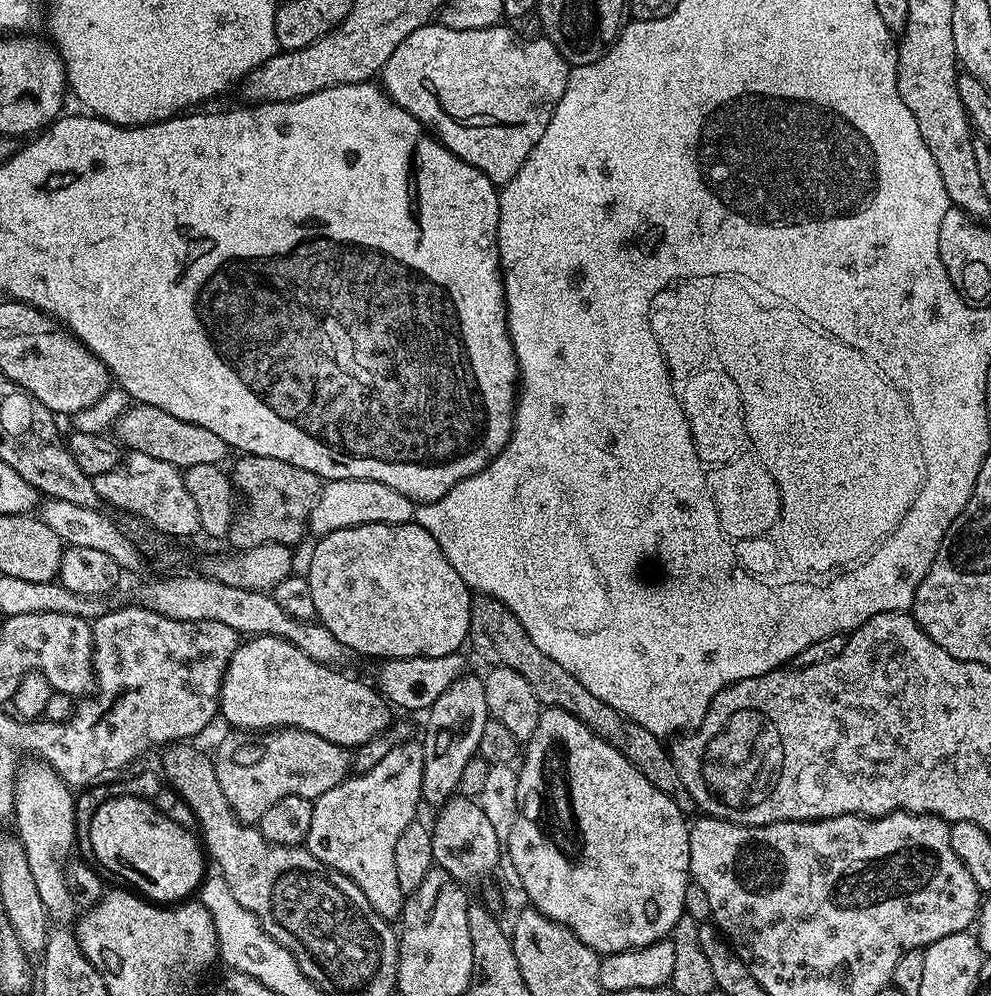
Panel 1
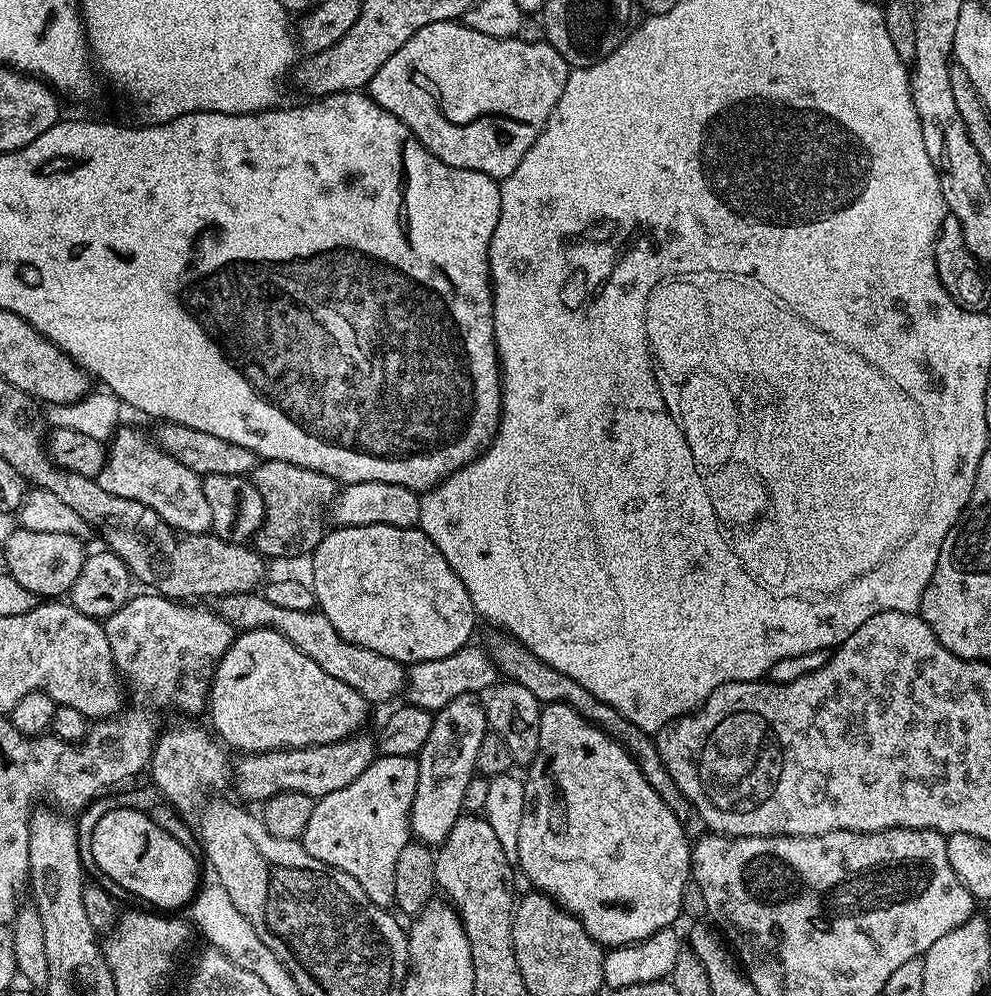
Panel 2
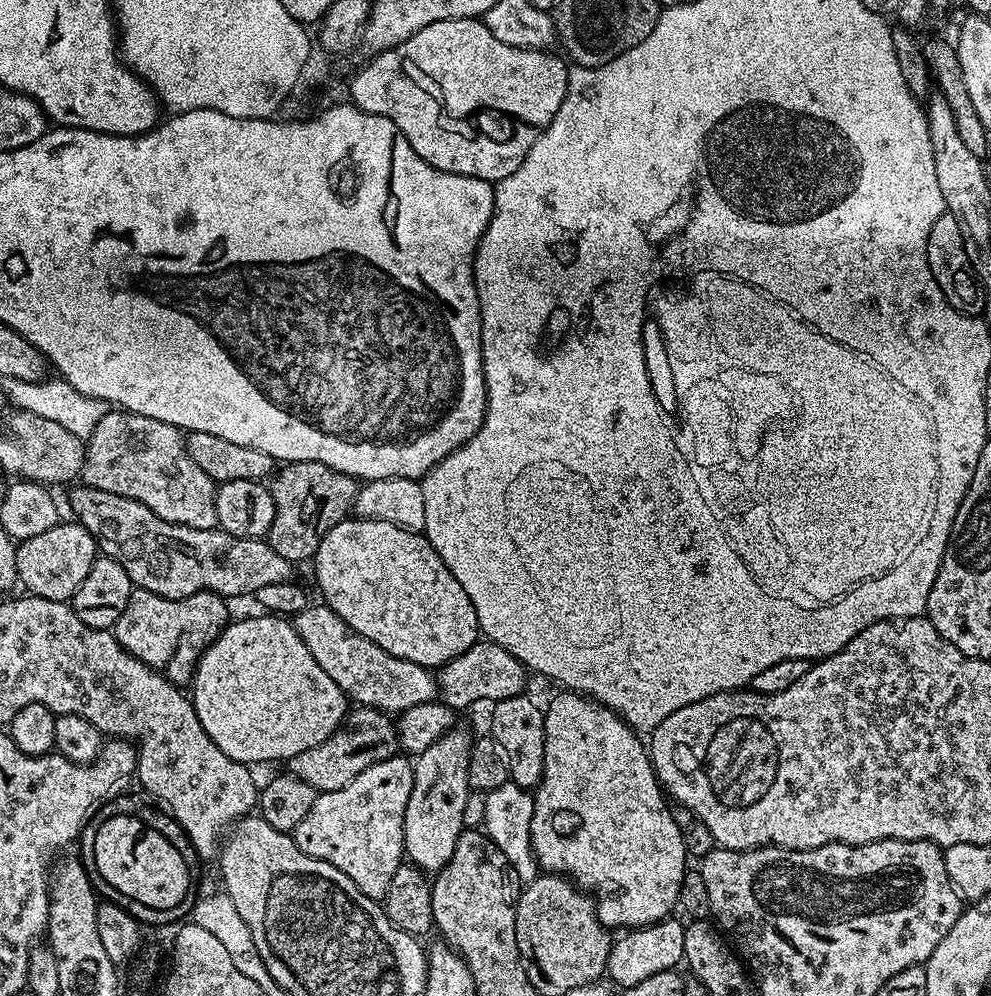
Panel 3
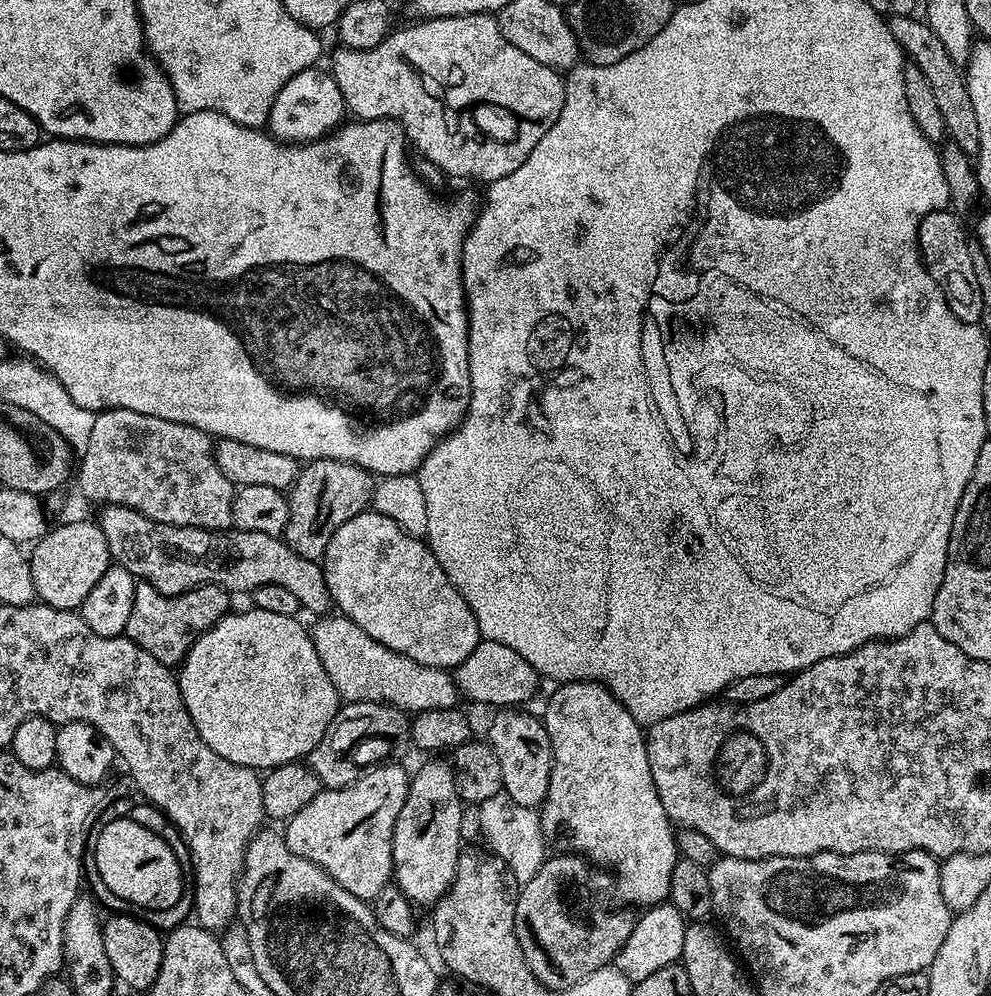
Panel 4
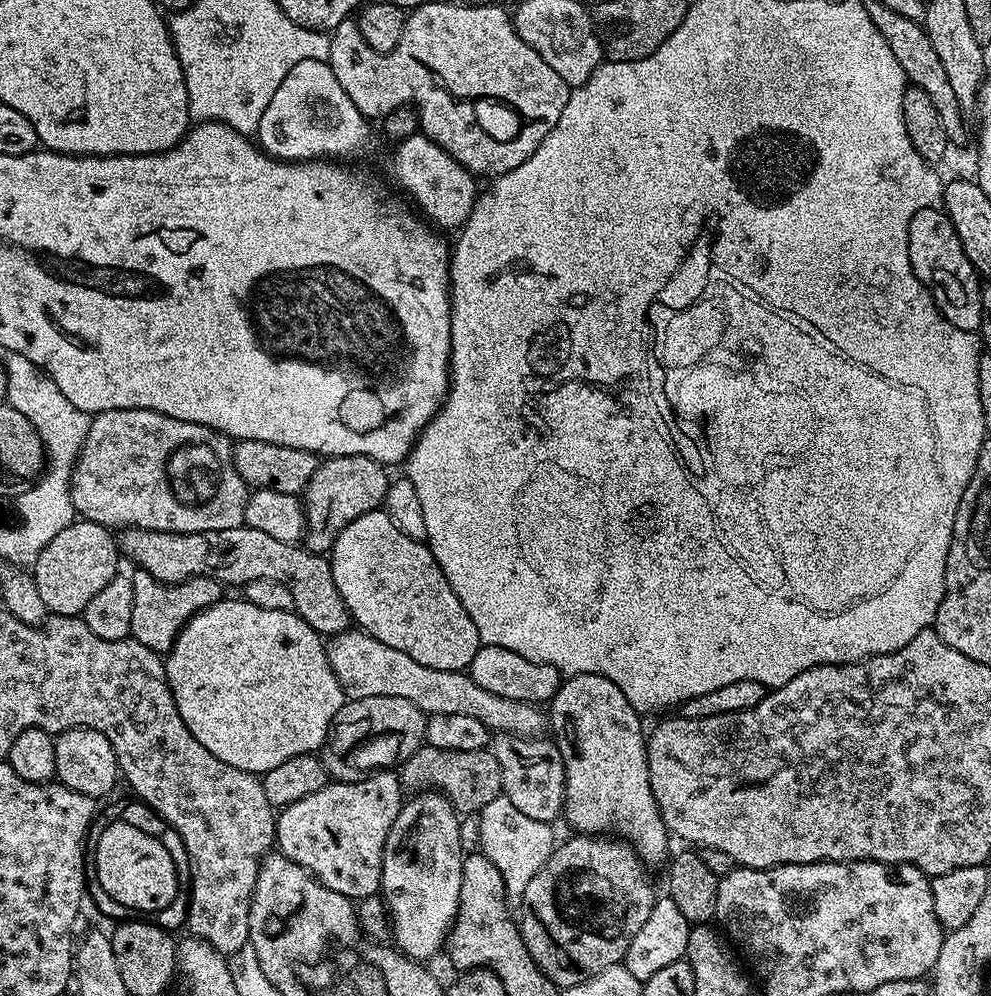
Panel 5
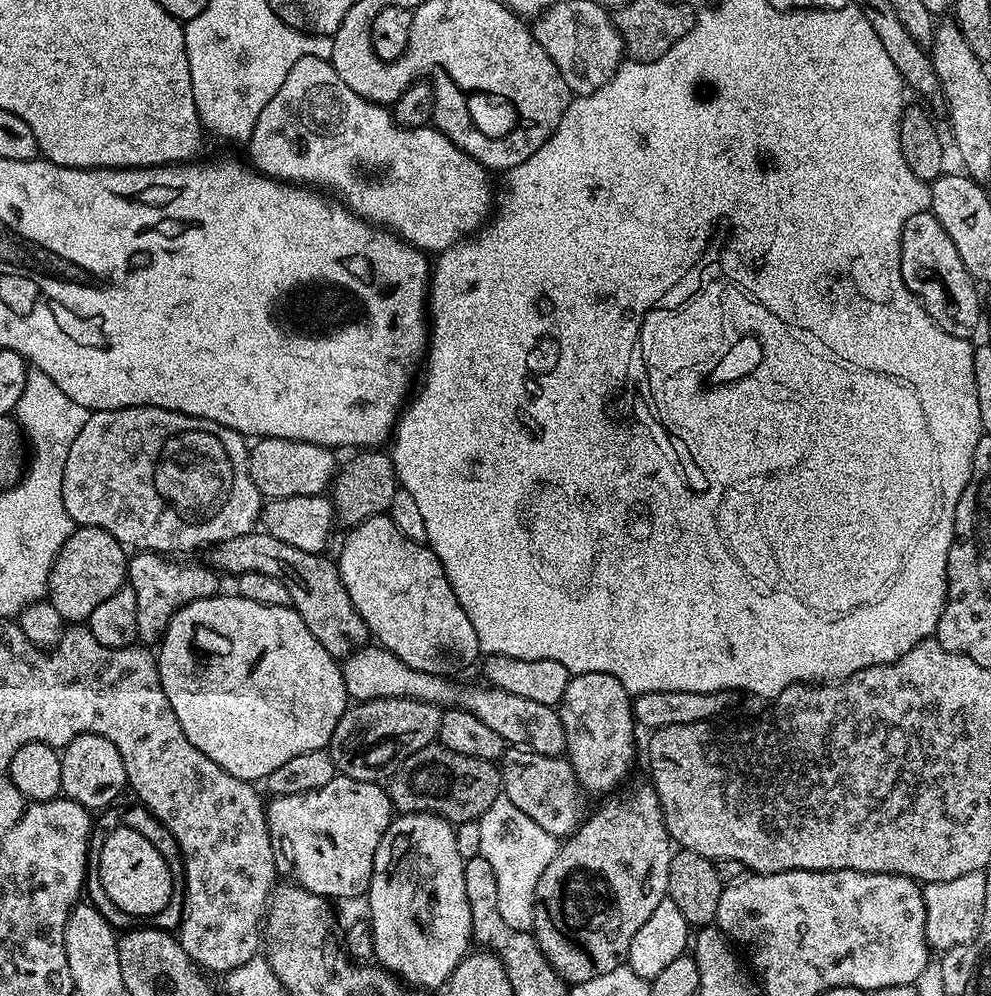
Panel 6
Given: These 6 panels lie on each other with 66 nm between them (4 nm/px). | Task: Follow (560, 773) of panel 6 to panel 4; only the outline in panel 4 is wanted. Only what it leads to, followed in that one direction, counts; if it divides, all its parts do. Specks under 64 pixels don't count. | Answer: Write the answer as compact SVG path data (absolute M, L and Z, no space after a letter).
M504 706L488 728L487 743L491 744L498 762L502 765L504 791L514 802L527 808L539 809L550 790L552 773L552 743L546 734L546 726L539 715L531 716L516 706Z

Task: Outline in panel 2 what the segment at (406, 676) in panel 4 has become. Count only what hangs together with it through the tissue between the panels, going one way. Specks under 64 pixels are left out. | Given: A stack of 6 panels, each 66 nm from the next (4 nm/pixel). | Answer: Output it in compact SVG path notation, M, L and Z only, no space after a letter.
M259 591L235 592L229 596L221 596L215 601L215 611L219 612L226 622L230 622L233 629L249 632L255 628L269 628L282 638L286 638L306 658L318 662L326 674L338 678L338 682L346 682L346 686L354 686L362 698L366 698L373 705L384 704L396 695L403 693L406 688L405 665L394 662L394 658L386 658L386 654L378 654L374 650L366 650L366 646L358 646L354 642L346 642L338 630L330 623L330 618L319 610L285 610L283 606L274 606L266 602L266 598Z

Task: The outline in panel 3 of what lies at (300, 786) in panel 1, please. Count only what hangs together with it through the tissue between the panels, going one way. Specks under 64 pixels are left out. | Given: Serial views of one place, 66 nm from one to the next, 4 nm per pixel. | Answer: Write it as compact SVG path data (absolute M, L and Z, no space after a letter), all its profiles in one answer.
M360 706L351 713L350 724L351 720L352 728L342 726L333 736L326 738L326 742L310 750L302 750L302 754L287 761L287 771L302 778L302 782L310 782L310 786L314 786L317 793L333 792L342 790L342 786L358 778L362 770L397 755L399 737L396 735L393 717L389 713L379 712L377 708Z

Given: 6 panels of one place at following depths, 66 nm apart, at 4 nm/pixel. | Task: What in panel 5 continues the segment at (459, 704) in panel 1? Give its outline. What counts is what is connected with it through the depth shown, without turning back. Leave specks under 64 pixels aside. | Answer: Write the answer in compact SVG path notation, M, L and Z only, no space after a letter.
M429 790L405 799L386 838L379 895L390 917L390 936L392 940L396 939L395 947L417 962L428 962L439 948L441 951L445 947L452 923L456 920L462 890L462 866L466 855L459 844L460 819L456 809L445 796L435 790Z

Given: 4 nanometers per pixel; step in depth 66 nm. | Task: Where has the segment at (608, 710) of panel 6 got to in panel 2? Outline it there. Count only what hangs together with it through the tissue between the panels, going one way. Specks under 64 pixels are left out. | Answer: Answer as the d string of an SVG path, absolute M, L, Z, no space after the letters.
M545 704L540 710L538 750L532 763L527 765L526 772L528 776L526 775L524 780L524 813L522 827L518 830L518 854L515 863L518 868L520 864L525 878L532 883L531 887L556 901L571 916L578 917L584 929L602 946L608 948L616 948L619 944L633 944L658 934L663 928L672 928L675 920L681 919L684 890L690 884L692 870L690 837L682 830L678 818L674 818L670 806L666 806L666 802L662 802L662 798L654 794L654 786L646 782L636 759L617 740L611 740L603 730L591 724L582 714L578 714L578 710L565 704Z

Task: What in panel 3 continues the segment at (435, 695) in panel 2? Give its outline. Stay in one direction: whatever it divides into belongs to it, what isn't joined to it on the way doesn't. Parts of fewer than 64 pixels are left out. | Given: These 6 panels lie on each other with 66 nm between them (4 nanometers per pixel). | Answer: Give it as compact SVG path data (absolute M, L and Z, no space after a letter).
M484 638L466 654L446 662L438 672L438 696L445 704L457 710L468 708L471 704L476 704L479 700L495 702L514 698L525 691L524 683L530 679L530 673L525 668L523 662L514 658L510 650L498 646L493 640Z

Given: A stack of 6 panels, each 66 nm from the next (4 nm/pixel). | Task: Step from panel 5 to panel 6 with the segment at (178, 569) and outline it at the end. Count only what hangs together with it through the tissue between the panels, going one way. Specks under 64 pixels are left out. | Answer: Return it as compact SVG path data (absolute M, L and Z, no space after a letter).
M254 530L250 534L224 540L215 545L214 552L214 564L221 573L257 572L278 578L282 586L290 590L292 607L302 618L302 622L306 622L310 634L314 634L314 638L318 638L318 642L322 642L322 646L326 646L332 656L343 658L369 643L368 627L358 610L354 610L354 602L350 602L346 586L342 586L339 567L333 561L331 564L327 555L298 550L286 542L278 542L278 538L263 530Z

